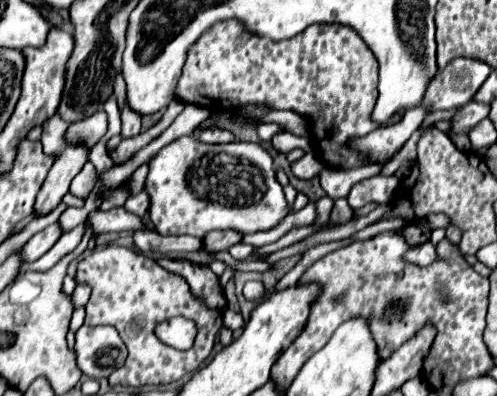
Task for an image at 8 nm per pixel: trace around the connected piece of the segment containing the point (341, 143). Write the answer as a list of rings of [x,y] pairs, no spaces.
[[[228,19],[214,23],[204,31],[198,41],[188,49],[186,63],[182,67],[182,77],[178,81],[176,97],[184,103],[196,103],[200,107],[224,109],[224,107],[246,107],[264,105],[270,111],[294,111],[310,119],[310,131],[314,135],[314,147],[318,145],[316,157],[330,169],[354,169],[368,165],[366,155],[350,149],[348,141],[354,137],[364,137],[370,131],[386,125],[394,125],[404,117],[404,109],[396,111],[386,123],[372,121],[370,113],[376,103],[376,73],[378,63],[374,55],[364,47],[364,41],[350,29],[340,25],[312,25],[300,35],[288,41],[272,41],[268,37],[254,35],[244,27],[242,21]]]

